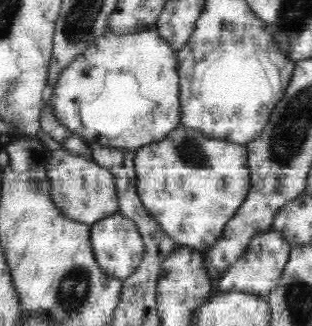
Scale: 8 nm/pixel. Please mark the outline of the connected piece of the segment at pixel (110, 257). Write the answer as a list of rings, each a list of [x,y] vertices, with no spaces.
[[[119,212],[91,224],[91,246],[97,265],[105,273],[123,280],[137,270],[143,260],[143,252],[145,252],[145,245],[137,225]]]

